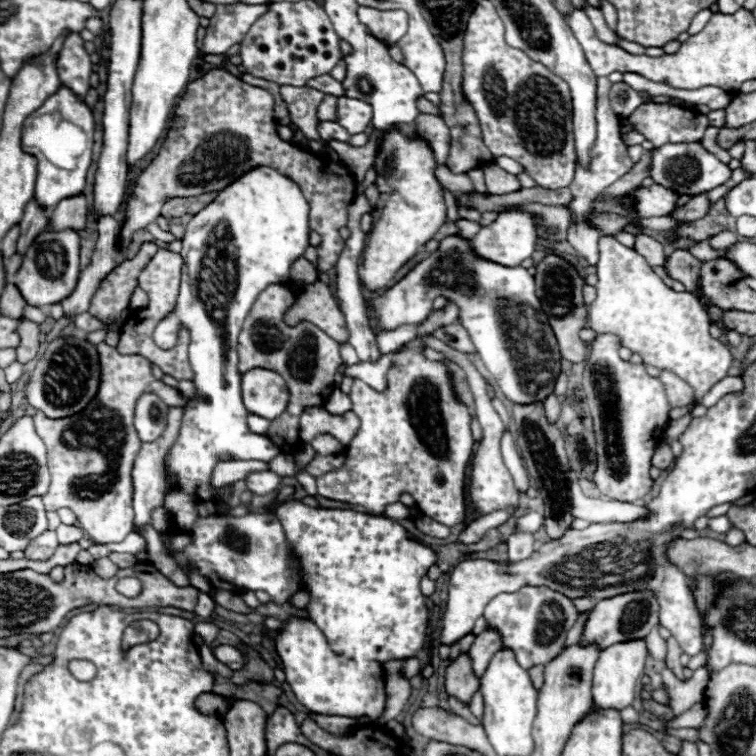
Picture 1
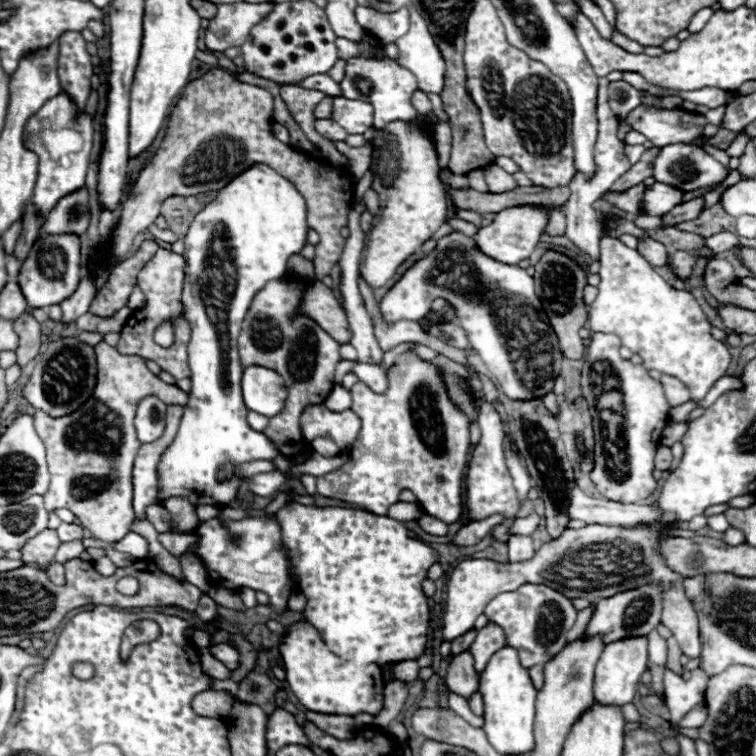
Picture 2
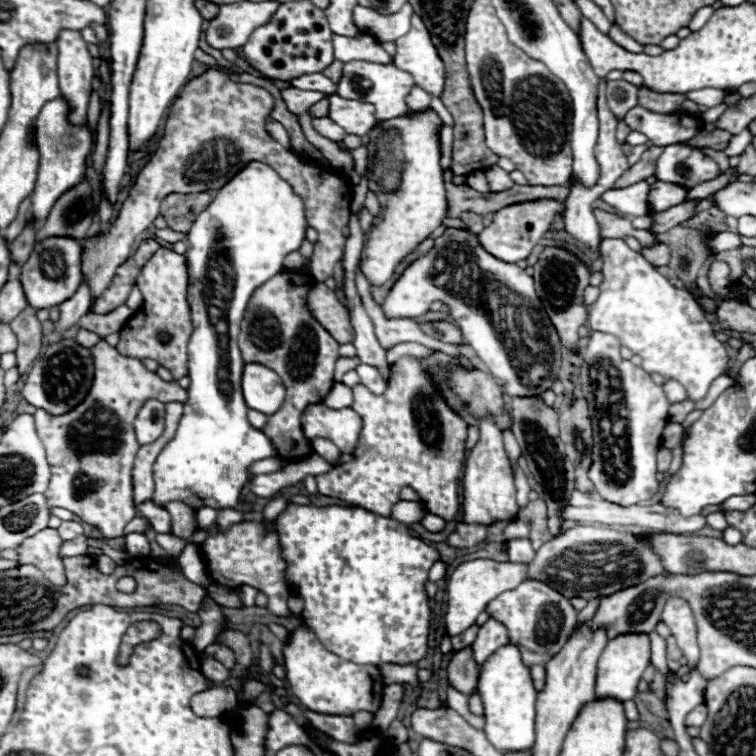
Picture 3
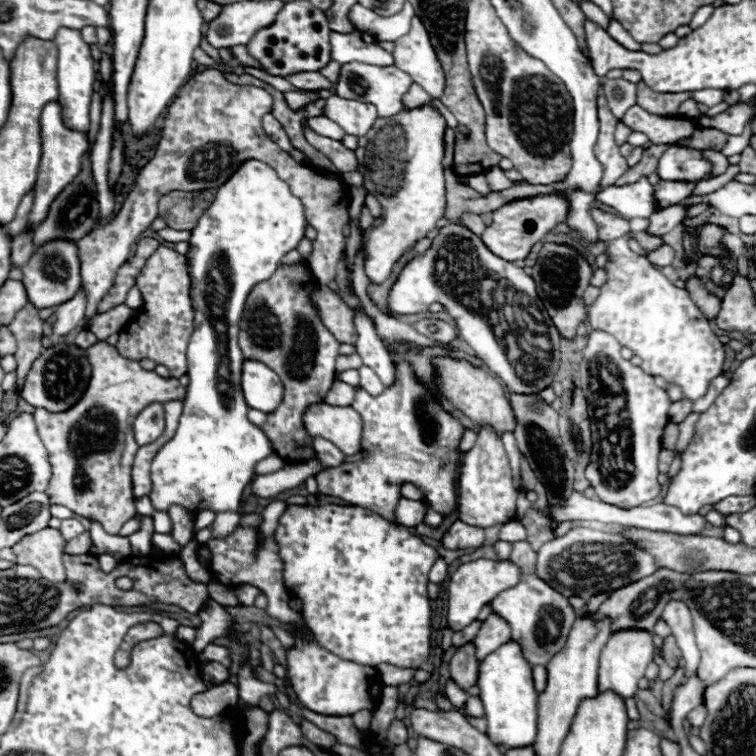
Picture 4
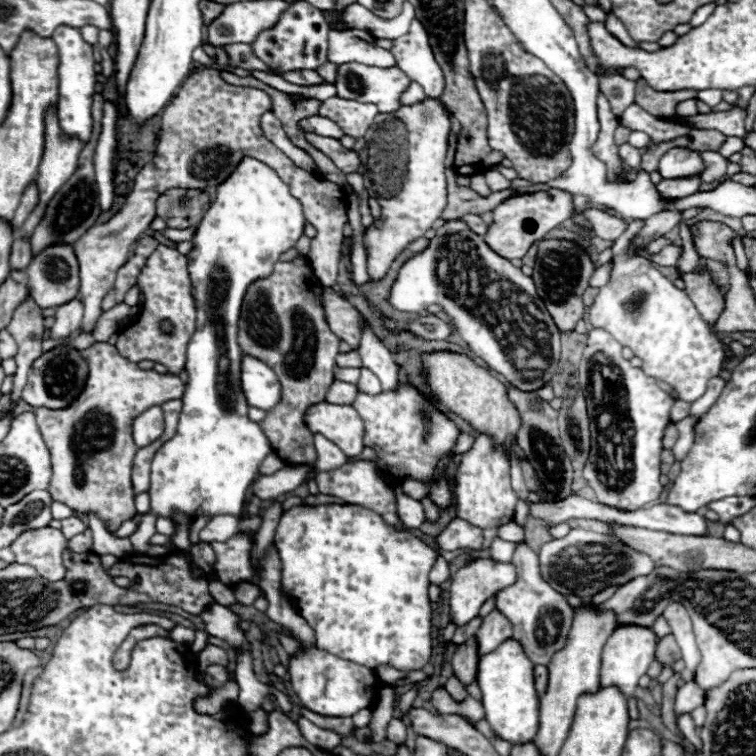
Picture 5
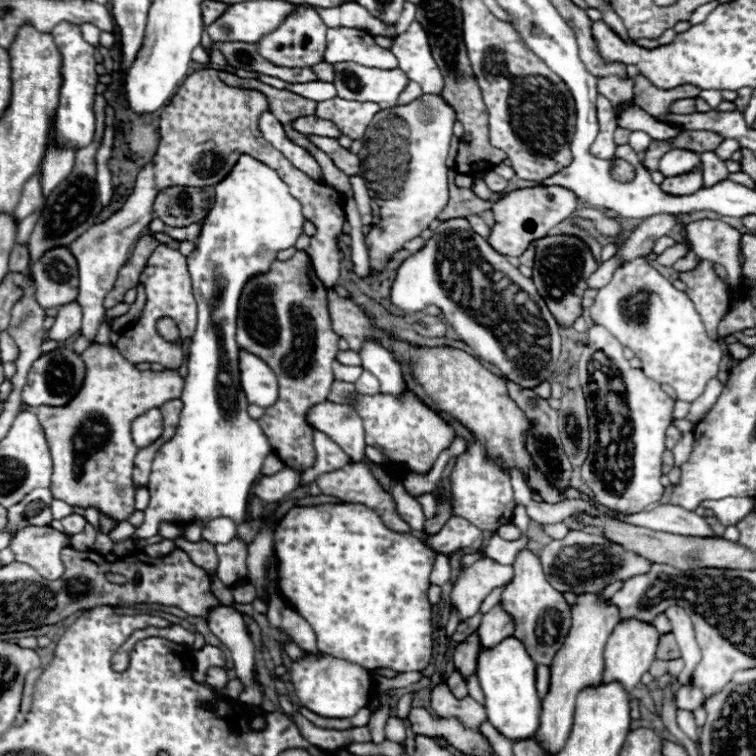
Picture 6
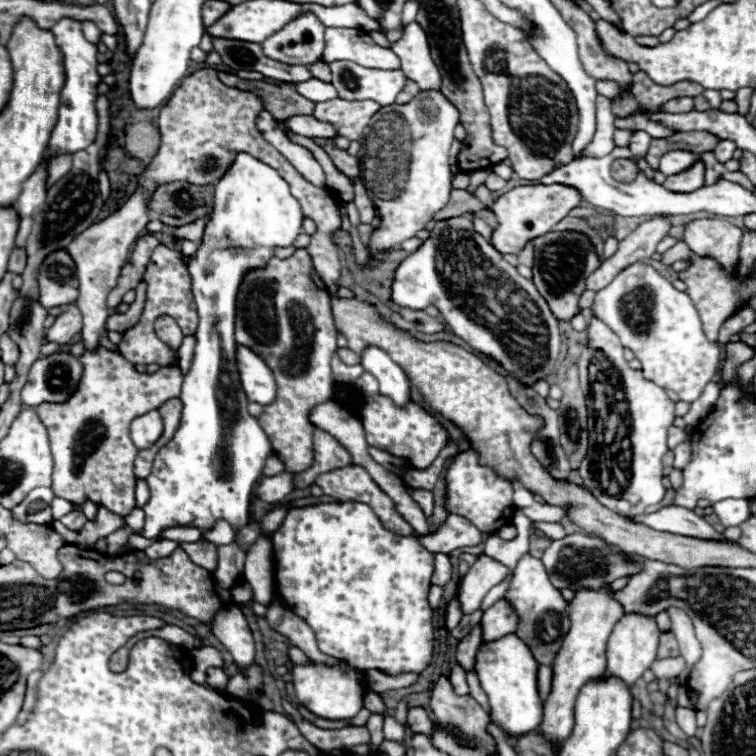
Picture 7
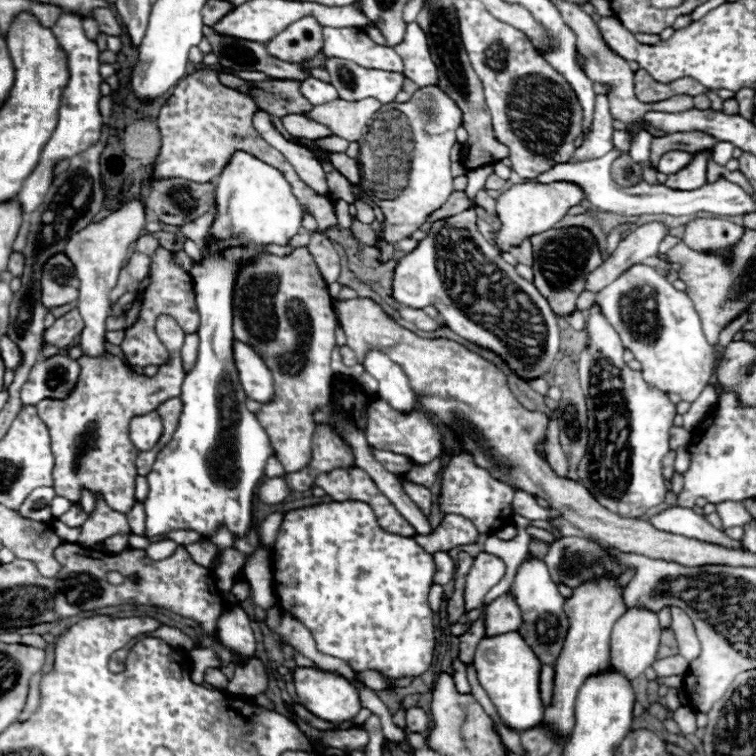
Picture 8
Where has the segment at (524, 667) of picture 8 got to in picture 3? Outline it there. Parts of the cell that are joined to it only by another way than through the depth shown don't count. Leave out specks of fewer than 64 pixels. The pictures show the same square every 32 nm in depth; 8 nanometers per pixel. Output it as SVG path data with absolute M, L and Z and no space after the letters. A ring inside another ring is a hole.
M506 644L486 660L480 670L478 694L484 700L484 732L490 744L506 754L506 752L526 752L534 746L534 722L536 722L536 688L530 680L530 668L522 664L518 648Z

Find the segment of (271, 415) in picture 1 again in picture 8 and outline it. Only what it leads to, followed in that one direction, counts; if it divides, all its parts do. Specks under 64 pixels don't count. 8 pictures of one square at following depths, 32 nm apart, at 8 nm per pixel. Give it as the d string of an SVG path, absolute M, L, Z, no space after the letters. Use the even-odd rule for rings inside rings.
M234 340L234 360L240 374L240 384L248 398L266 404L274 398L272 372L266 368L262 358L254 350L238 340Z

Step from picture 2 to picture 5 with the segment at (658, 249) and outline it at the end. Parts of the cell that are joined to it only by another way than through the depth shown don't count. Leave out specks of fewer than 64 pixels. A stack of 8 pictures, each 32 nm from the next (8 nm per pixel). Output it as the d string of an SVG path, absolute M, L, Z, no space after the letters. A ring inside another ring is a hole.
M666 246L666 248L662 248L658 254L652 254L650 260L652 260L654 264L666 266L666 264L674 264L676 258L680 258L680 254L682 254L680 248L676 248L676 246Z

